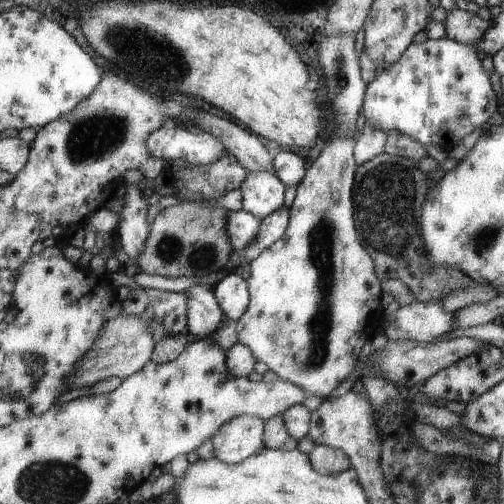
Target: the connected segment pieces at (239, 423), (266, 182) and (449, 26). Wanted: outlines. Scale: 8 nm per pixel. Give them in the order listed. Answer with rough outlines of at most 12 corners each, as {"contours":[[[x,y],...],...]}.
{"contours":[[[238,415],[211,438],[213,456],[239,464],[265,446],[265,420]],[[249,172],[243,209],[264,220],[284,206],[275,173]],[[455,7],[443,25],[449,39],[475,46],[490,23]]]}

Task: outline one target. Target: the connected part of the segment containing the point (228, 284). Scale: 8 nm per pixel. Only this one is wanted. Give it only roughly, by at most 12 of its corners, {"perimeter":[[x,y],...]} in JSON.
{"perimeter":[[228,272],[212,290],[234,324],[246,314],[248,280]]}

